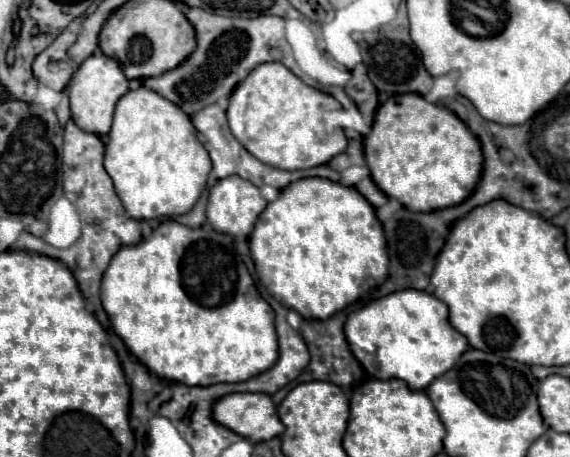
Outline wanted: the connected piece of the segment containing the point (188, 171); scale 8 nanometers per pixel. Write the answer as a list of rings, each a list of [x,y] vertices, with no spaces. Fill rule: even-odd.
[[[139,87],[137,91],[125,93],[117,101],[105,151],[105,169],[113,179],[115,191],[125,207],[125,215],[131,219],[157,219],[165,215],[185,215],[193,209],[207,185],[211,159],[205,147],[201,147],[189,115],[185,115],[175,103],[169,103],[169,99],[157,95],[155,91]]]

